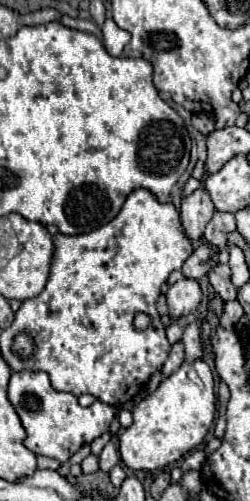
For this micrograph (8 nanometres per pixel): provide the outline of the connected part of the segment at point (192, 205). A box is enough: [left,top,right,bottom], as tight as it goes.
[180,187,214,241]

